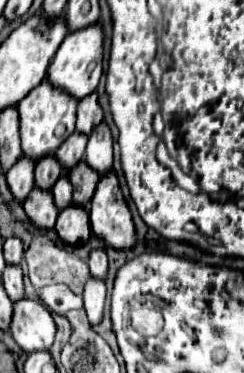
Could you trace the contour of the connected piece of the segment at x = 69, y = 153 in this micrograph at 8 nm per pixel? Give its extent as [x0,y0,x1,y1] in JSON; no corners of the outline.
[56,131,88,171]

